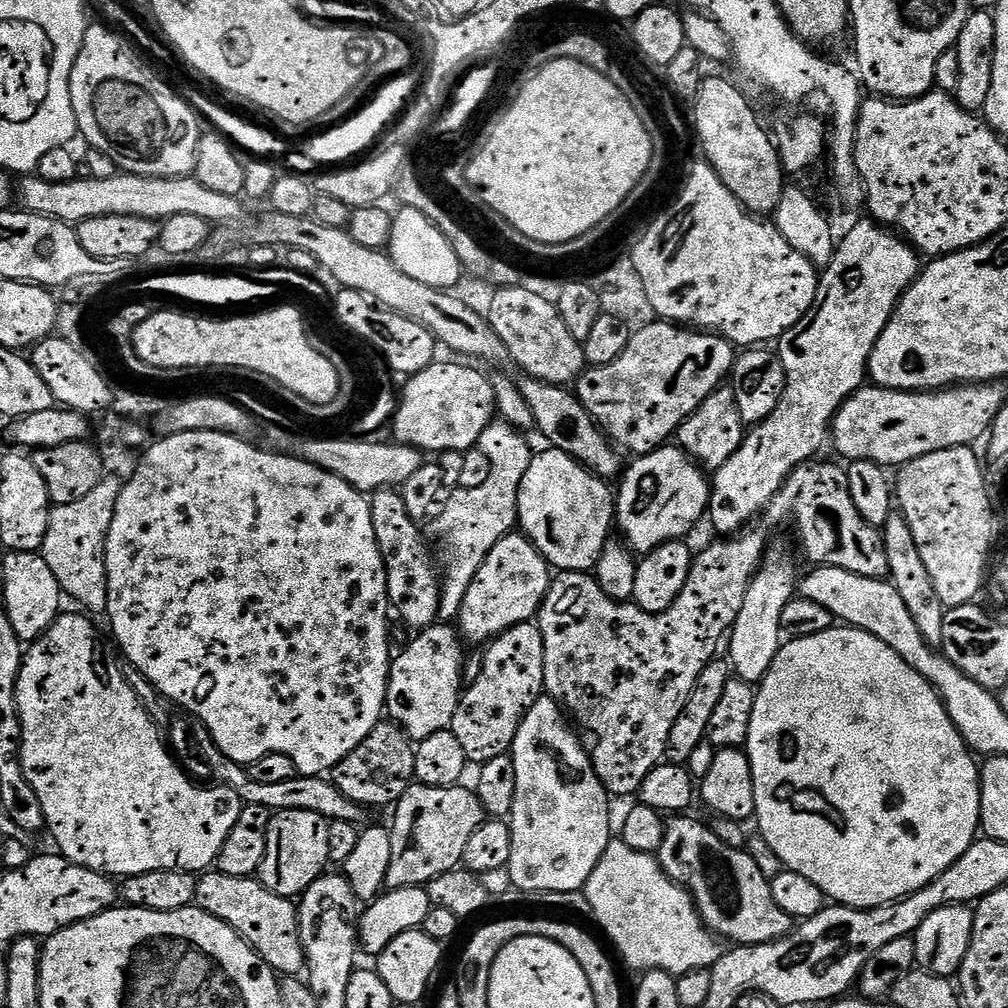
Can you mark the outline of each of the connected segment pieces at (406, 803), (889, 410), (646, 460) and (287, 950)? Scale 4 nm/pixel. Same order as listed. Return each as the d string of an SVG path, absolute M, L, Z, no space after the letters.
M413 782L406 794L396 801L396 813L390 823L392 853L390 870L386 874L388 888L427 886L439 875L461 867L470 837L486 819L484 807L475 791L464 787L435 788Z
M989 382L987 384L966 384L963 386L953 386L935 392L895 392L892 388L881 388L879 386L865 386L859 388L856 393L841 406L836 416L832 419L832 427L830 429L831 443L836 443L836 448L845 456L845 461L851 462L853 460L873 460L876 464L881 466L889 466L888 464L900 464L899 466L907 466L912 461L922 458L926 454L934 454L938 450L946 450L947 448L962 448L965 446L975 445L976 439L980 435L987 433L992 427L992 423L996 420L996 415L1001 408L1005 407L1006 400L1004 400L1004 387L1000 382Z
M661 446L654 449L653 452L647 452L644 456L635 457L631 462L632 466L629 470L627 467L619 481L619 484L621 483L620 492L618 488L614 496L616 502L615 523L618 525L619 531L620 528L624 531L623 539L628 547L632 549L633 553L647 554L672 540L683 541L684 535L700 519L705 519L708 502L712 498L712 485L705 469L679 446Z
M208 870L196 881L195 903L204 912L230 925L277 974L296 978L305 971L300 914L289 897L274 894L259 879L239 880L218 870Z

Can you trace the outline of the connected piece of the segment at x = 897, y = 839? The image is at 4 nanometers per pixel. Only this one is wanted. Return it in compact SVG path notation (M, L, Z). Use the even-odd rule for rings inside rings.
M833 626L827 628L825 632L789 639L787 643L781 647L780 653L776 655L774 662L770 666L770 670L756 688L754 714L750 722L750 734L748 735L746 751L748 754L748 761L750 762L752 777L754 778L754 806L756 807L754 824L760 827L760 832L764 835L764 840L768 843L769 850L784 863L781 865L783 865L787 871L802 874L802 878L810 878L810 882L814 882L814 886L818 886L818 890L822 890L825 897L827 897L829 901L835 902L837 905L846 908L862 908L867 910L870 908L880 908L884 904L895 904L898 900L905 900L906 897L914 895L915 892L922 890L926 885L932 884L934 878L938 878L946 870L950 870L950 866L954 866L954 862L958 862L958 858L962 858L962 854L966 854L966 850L970 850L970 846L976 843L978 833L981 831L980 774L982 768L962 734L956 729L955 722L951 720L950 714L947 712L943 700L941 700L941 696L918 670L911 668L886 644L886 642L880 641L873 633L864 632L860 628Z

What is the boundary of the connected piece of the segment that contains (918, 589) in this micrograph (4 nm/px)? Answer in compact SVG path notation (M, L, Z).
M893 514L882 526L884 538L884 549L888 555L888 568L890 571L890 581L896 588L898 594L902 596L906 607L910 610L910 616L914 618L914 623L921 631L922 638L925 639L932 649L940 650L944 647L944 613L946 611L944 603L938 598L934 590L934 582L930 582L930 574L922 562L922 554L918 554L918 546L914 542L914 534L910 526L904 521L903 516Z

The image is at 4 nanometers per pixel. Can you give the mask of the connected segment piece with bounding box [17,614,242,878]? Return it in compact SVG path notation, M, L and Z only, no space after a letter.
M61 614L52 623L48 633L40 637L23 653L21 672L17 680L17 708L21 718L21 768L24 771L26 782L34 788L34 794L38 796L38 801L42 804L42 814L47 831L52 831L52 836L56 839L57 846L60 847L57 848L59 855L74 861L78 866L95 872L103 872L104 875L113 878L150 874L154 870L203 873L215 865L230 830L234 830L234 822L238 822L238 814L242 807L240 796L233 788L223 786L199 788L198 785L188 781L187 774L176 765L177 757L170 751L166 740L166 745L164 745L164 740L160 737L155 722L148 717L151 716L149 709L144 707L143 701L136 696L135 691L124 677L121 661L113 645L107 639L106 641L100 640L96 644L96 628L88 621L91 619L87 615L79 615Z

